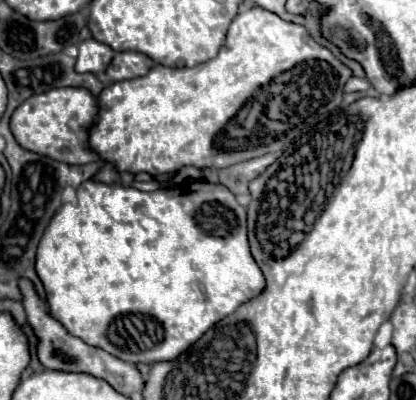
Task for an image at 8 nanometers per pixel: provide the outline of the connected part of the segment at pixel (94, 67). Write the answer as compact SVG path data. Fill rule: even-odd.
M86 39L78 45L78 59L76 59L76 71L78 73L104 73L106 71L106 65L110 65L112 57L114 57L114 51L96 41L96 39Z

